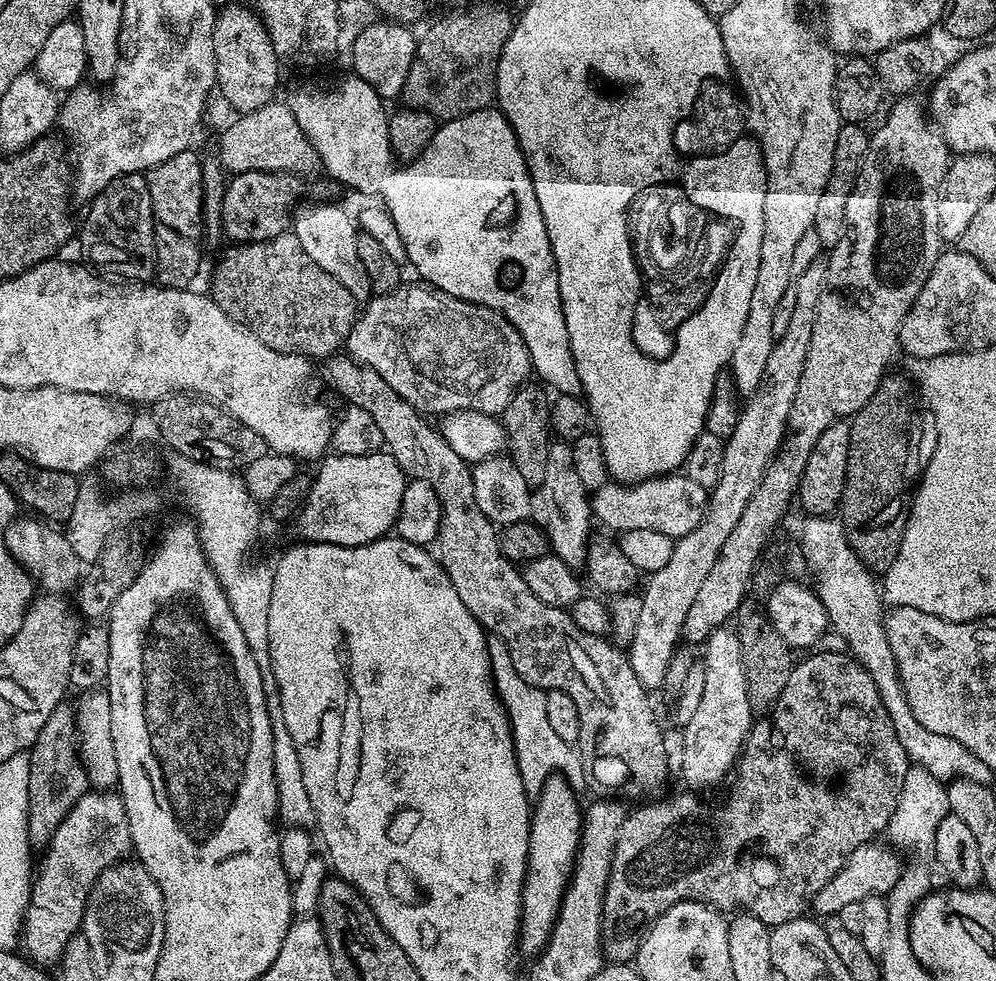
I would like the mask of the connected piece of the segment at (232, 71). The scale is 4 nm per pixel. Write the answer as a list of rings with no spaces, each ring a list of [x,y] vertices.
[[[243,3],[221,7],[214,22],[214,62],[218,92],[228,99],[237,113],[254,112],[273,103],[282,61],[276,55],[268,28],[263,20]]]

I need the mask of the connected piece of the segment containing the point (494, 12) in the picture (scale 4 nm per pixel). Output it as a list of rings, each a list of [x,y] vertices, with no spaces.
[[[476,4],[434,21],[428,33],[417,39],[403,103],[430,113],[440,122],[489,107],[496,94],[496,63],[513,23],[514,16],[496,4]]]

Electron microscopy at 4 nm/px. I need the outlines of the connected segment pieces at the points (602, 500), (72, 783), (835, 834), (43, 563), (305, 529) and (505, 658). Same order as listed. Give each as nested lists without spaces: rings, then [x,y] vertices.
[[[669,474],[637,484],[609,482],[595,489],[590,505],[595,519],[599,523],[601,520],[606,527],[613,528],[608,529],[613,533],[658,530],[658,534],[679,538],[690,534],[690,530],[698,526],[698,522],[704,517],[704,509],[708,507],[709,495],[709,489],[698,486],[698,482],[694,482],[694,478],[687,474]]]
[[[61,704],[46,718],[46,726],[38,730],[38,738],[27,753],[30,762],[30,798],[28,799],[28,843],[33,849],[43,849],[54,830],[70,814],[78,798],[89,791],[90,783],[78,751],[78,731],[73,705]]]
[[[839,650],[840,652],[816,652],[813,656],[808,656],[804,661],[797,663],[792,669],[790,678],[786,682],[786,688],[782,690],[782,694],[778,697],[775,704],[770,709],[770,715],[767,718],[760,718],[753,723],[752,730],[748,734],[747,740],[744,741],[744,746],[740,754],[739,760],[736,762],[734,769],[734,779],[731,781],[732,793],[724,800],[724,808],[711,808],[708,804],[703,804],[698,797],[695,796],[695,791],[684,790],[688,792],[676,792],[673,796],[668,796],[665,800],[656,800],[653,804],[644,804],[641,808],[632,808],[629,811],[627,818],[622,822],[622,830],[618,834],[618,842],[614,846],[614,854],[612,855],[612,865],[610,866],[610,876],[606,882],[606,894],[604,895],[604,909],[602,910],[602,926],[600,927],[600,944],[604,947],[605,957],[612,962],[628,962],[635,957],[636,951],[640,949],[640,942],[642,939],[642,930],[647,929],[653,920],[666,910],[670,910],[670,906],[674,906],[683,900],[693,900],[694,902],[702,902],[703,904],[710,904],[717,910],[725,910],[724,908],[736,908],[741,906],[743,911],[749,912],[752,916],[758,917],[762,923],[769,926],[775,926],[782,922],[790,922],[805,915],[804,911],[809,911],[813,898],[818,894],[818,890],[822,890],[822,886],[826,886],[826,882],[830,882],[830,878],[834,878],[834,874],[838,874],[838,870],[842,870],[842,866],[848,861],[848,856],[854,854],[854,850],[858,850],[858,846],[875,841],[876,836],[885,831],[890,822],[890,818],[896,809],[898,798],[902,794],[902,782],[906,782],[906,774],[910,767],[910,761],[906,750],[902,750],[902,742],[898,742],[898,734],[894,734],[894,726],[890,722],[890,714],[886,714],[886,706],[882,706],[882,698],[878,695],[878,686],[874,686],[874,678],[870,678],[870,674],[866,674],[866,670],[860,663],[858,663],[852,655],[847,651]]]
[[[20,514],[2,533],[2,542],[6,546],[8,553],[28,571],[33,581],[39,587],[40,584],[44,587],[41,589],[45,593],[68,594],[72,587],[75,589],[81,583],[82,565],[78,556],[74,554],[74,550],[70,550],[67,535],[61,529],[59,532],[56,528],[59,527],[45,522],[35,515]]]
[[[339,454],[325,455],[319,461],[320,469],[312,476],[312,489],[294,520],[300,527],[301,541],[349,548],[369,544],[393,531],[406,483],[404,473],[364,472],[360,476],[364,484],[352,484],[352,476],[344,472],[344,464],[345,457]]]
[[[492,642],[488,645],[488,656],[492,660],[492,683],[495,684],[500,702],[504,706],[504,713],[508,715],[508,725],[512,728],[512,745],[516,751],[516,765],[522,774],[522,786],[529,794],[539,794],[542,786],[554,774],[563,774],[573,785],[579,786],[585,783],[586,777],[584,767],[580,765],[580,758],[577,749],[571,744],[562,742],[558,738],[557,732],[550,726],[550,721],[546,718],[546,691],[542,688],[530,686],[514,670],[514,662],[510,658],[510,650],[503,642]]]

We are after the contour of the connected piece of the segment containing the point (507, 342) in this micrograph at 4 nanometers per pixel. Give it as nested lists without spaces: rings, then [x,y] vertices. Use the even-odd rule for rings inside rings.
[[[405,283],[393,292],[373,295],[363,305],[362,311],[357,315],[356,325],[350,330],[346,341],[347,355],[357,364],[376,371],[386,382],[386,386],[390,386],[390,390],[394,390],[421,414],[478,410],[495,417],[503,413],[512,395],[524,387],[534,372],[532,359],[524,348],[518,330],[501,312],[495,312],[485,304],[472,304],[468,300],[454,298],[430,284],[415,283]],[[416,372],[424,379],[420,388],[428,396],[423,396],[420,392],[412,396]]]

